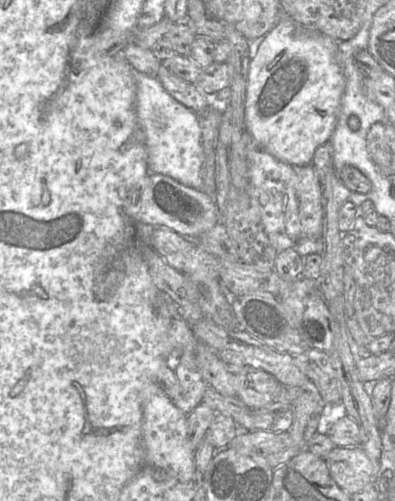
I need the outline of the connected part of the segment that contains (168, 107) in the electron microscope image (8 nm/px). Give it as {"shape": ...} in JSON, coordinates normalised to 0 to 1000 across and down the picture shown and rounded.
{"shape":[[[342,144],[347,240],[370,263],[370,327],[380,345],[423,349],[451,363],[514,377],[516,299],[499,228],[441,198],[397,154]]]}

